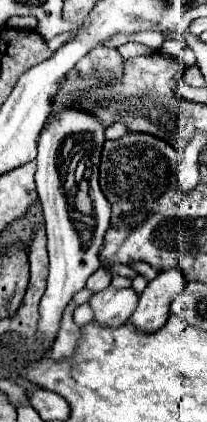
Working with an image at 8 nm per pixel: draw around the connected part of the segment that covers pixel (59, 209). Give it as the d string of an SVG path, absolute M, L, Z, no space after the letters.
M65 109L53 119L53 123L39 137L37 155L37 193L45 215L47 227L47 249L49 249L49 279L47 291L41 299L41 319L37 325L37 335L41 347L49 349L57 337L61 325L61 313L71 301L71 297L85 287L85 281L95 273L99 263L99 249L103 245L103 235L109 229L111 205L99 187L99 163L105 143L105 127L77 109Z

